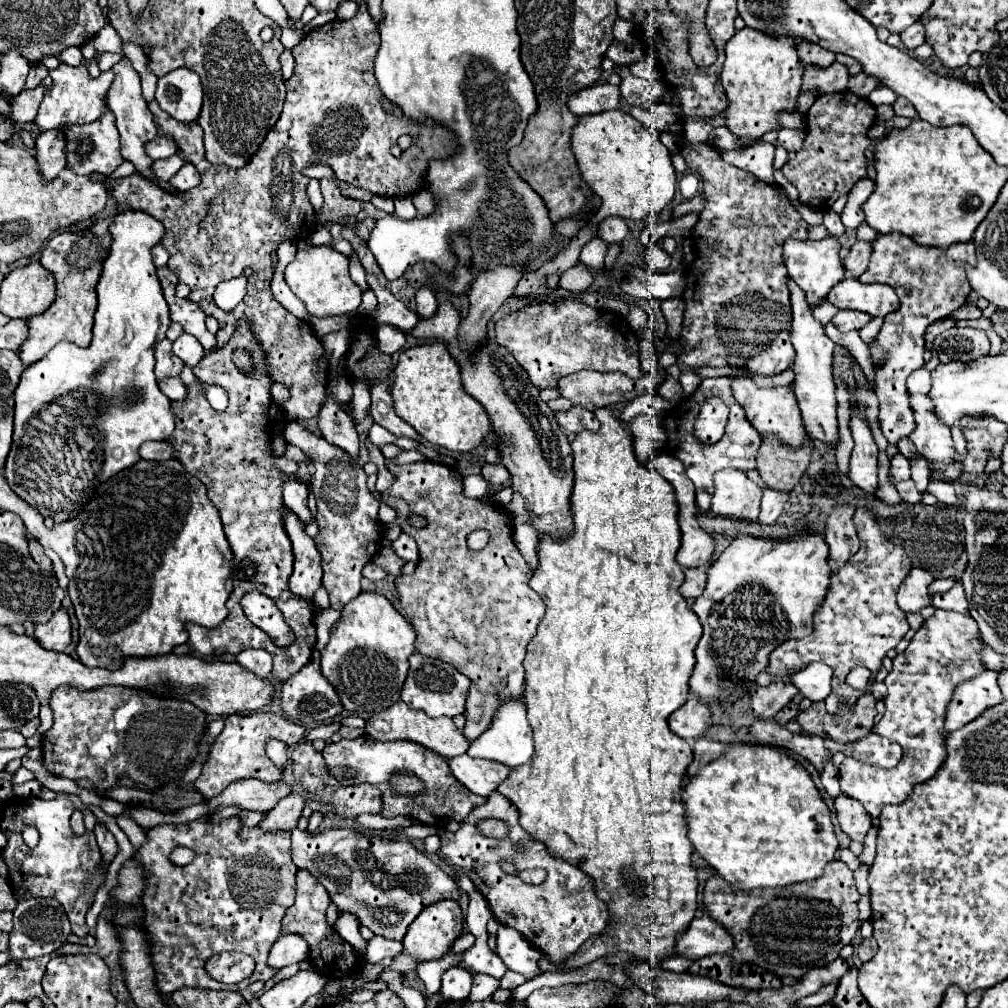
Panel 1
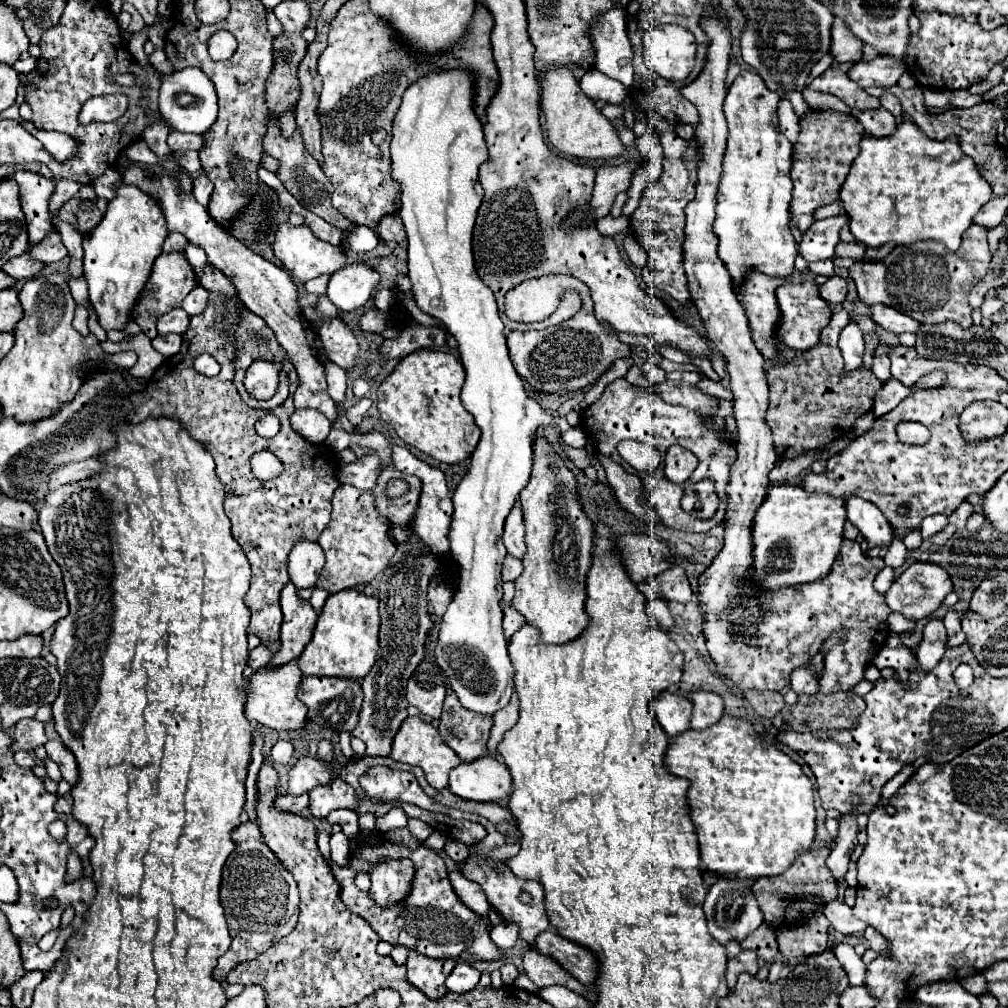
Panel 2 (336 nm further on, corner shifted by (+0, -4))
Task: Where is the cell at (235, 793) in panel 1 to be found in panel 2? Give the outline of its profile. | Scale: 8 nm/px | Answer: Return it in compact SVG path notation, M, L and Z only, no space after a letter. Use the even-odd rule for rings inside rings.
M310 756L300 758L296 766L288 772L288 794L300 796L310 792L314 786L328 784L332 780L332 768L322 760L314 760Z

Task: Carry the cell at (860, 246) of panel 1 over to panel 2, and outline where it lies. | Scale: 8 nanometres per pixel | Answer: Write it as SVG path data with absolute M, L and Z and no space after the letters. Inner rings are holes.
M830 276L822 286L820 286L820 296L828 300L832 306L842 304L846 298L846 280L842 276Z

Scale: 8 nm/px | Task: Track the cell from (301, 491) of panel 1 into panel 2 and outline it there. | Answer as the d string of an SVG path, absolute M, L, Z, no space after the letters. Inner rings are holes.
M300 538L290 556L288 556L288 572L290 580L298 588L310 588L316 584L320 570L324 568L324 550L318 542L312 542L308 538Z

